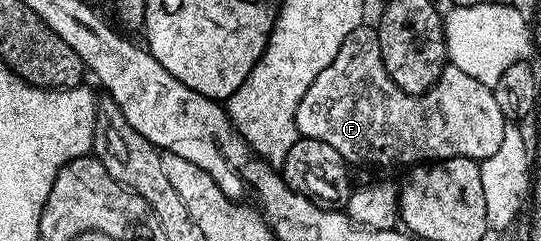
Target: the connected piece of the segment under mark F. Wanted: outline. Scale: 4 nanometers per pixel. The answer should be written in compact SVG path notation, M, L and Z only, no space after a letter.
M369 24L357 26L355 32L343 40L343 48L339 48L335 60L323 68L319 76L315 76L315 84L307 88L297 109L297 133L300 137L323 140L331 144L331 148L335 148L335 152L339 152L346 162L366 162L369 166L389 166L394 162L397 166L412 167L414 164L432 164L453 157L482 160L498 151L503 143L506 125L507 120L503 112L499 112L499 104L495 104L492 89L467 76L467 72L459 72L459 68L452 64L446 65L440 80L427 93L403 92L403 88L391 80L383 64L379 36Z

